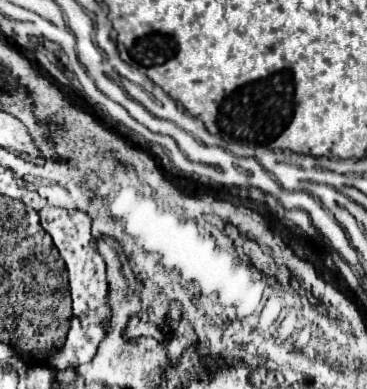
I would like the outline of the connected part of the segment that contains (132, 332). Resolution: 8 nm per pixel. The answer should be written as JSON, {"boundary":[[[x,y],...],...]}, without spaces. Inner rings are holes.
{"boundary":[[[134,317],[134,319],[130,319],[128,327],[124,329],[124,339],[126,341],[134,341],[140,335],[148,335],[148,337],[154,337],[158,341],[166,339],[166,335],[160,333],[152,323],[142,323],[142,321],[138,321],[138,317]]]}

